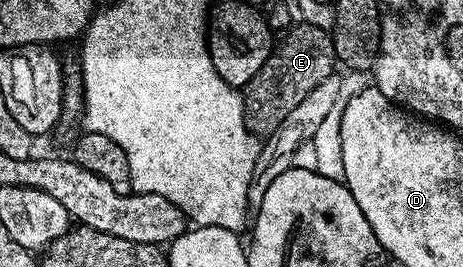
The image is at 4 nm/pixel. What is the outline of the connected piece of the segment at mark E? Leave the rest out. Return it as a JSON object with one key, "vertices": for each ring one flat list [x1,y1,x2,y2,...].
{"vertices":[[303,22,295,23,294,26,279,44,277,41,260,72,251,75,247,79,246,88,242,90,246,123,249,130,260,138,270,137,283,123,284,117,288,116,317,84,331,78,338,66,333,35,329,31]]}

